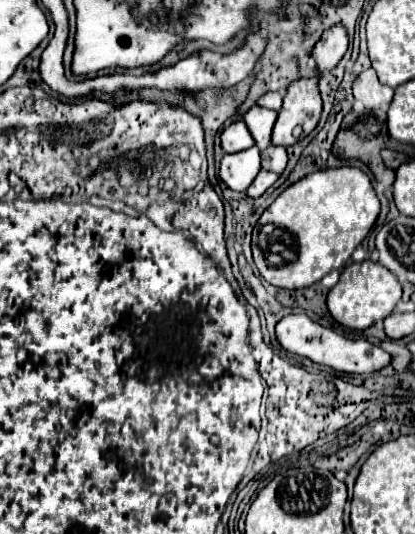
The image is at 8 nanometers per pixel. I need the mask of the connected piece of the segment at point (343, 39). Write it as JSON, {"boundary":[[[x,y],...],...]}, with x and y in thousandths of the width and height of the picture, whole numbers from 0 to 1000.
{"boundary":[[[822,47],[788,54],[749,96],[749,107],[759,110],[769,137],[807,129],[812,118],[822,114],[822,107],[831,103],[836,84],[841,84],[841,73],[836,73],[836,62]]]}

